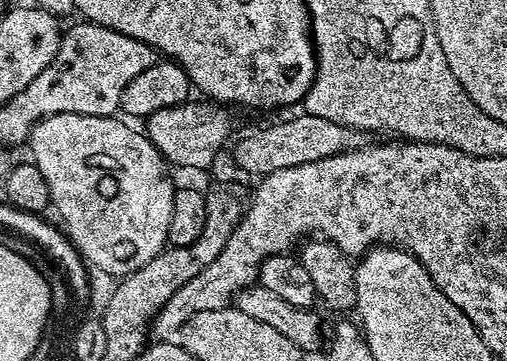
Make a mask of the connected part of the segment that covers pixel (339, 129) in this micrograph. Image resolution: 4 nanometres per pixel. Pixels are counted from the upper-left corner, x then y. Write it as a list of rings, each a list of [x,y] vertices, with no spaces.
[[[298,113],[294,119],[285,119],[282,123],[273,123],[270,127],[261,127],[250,133],[246,139],[237,143],[233,159],[241,171],[249,175],[264,177],[279,173],[279,169],[295,169],[295,165],[307,165],[311,161],[323,161],[323,157],[335,157],[348,151],[358,151],[366,146],[366,132],[356,131],[343,125],[335,125],[323,117]]]

